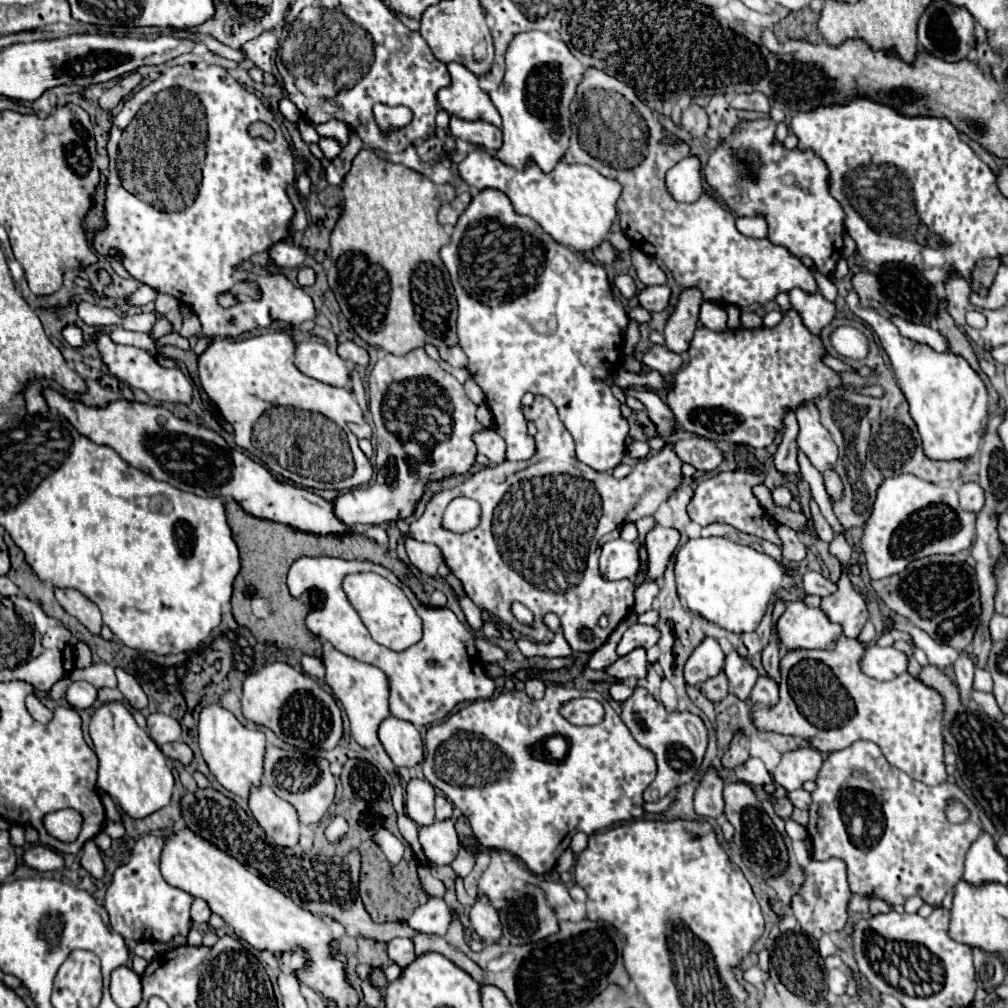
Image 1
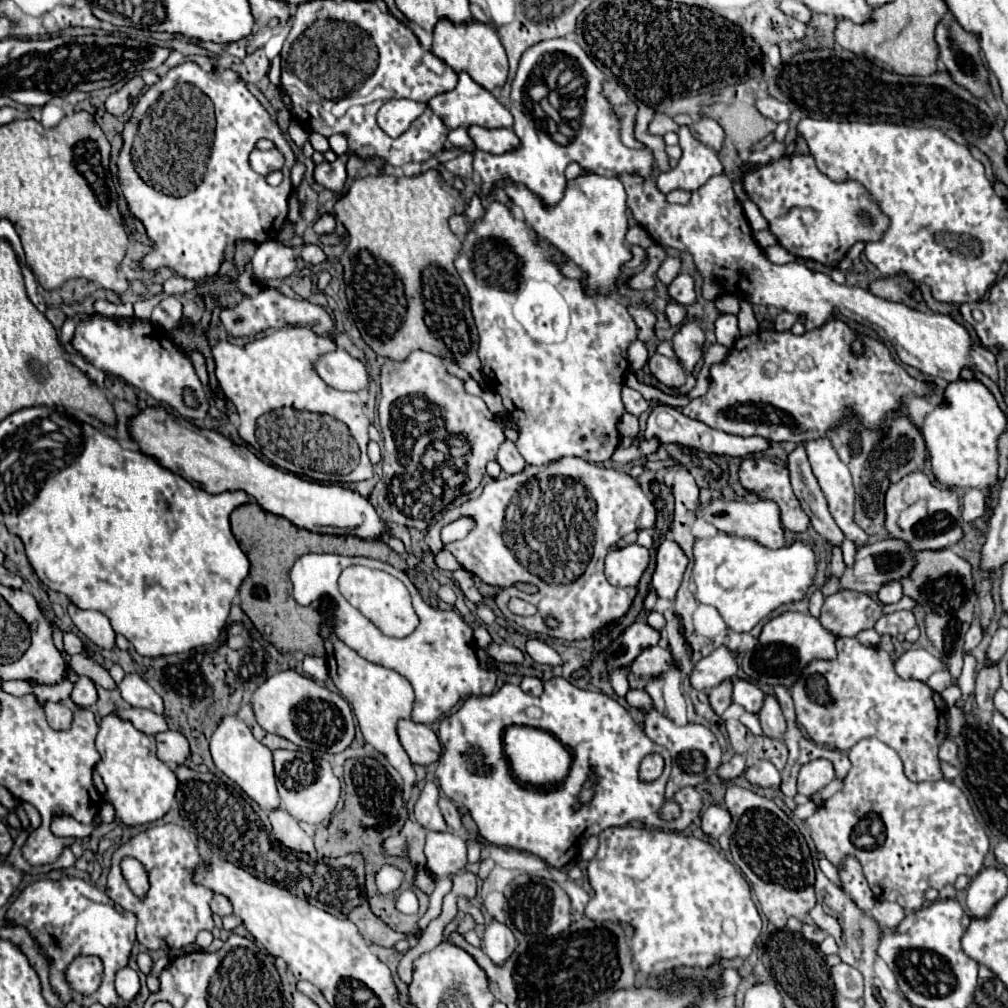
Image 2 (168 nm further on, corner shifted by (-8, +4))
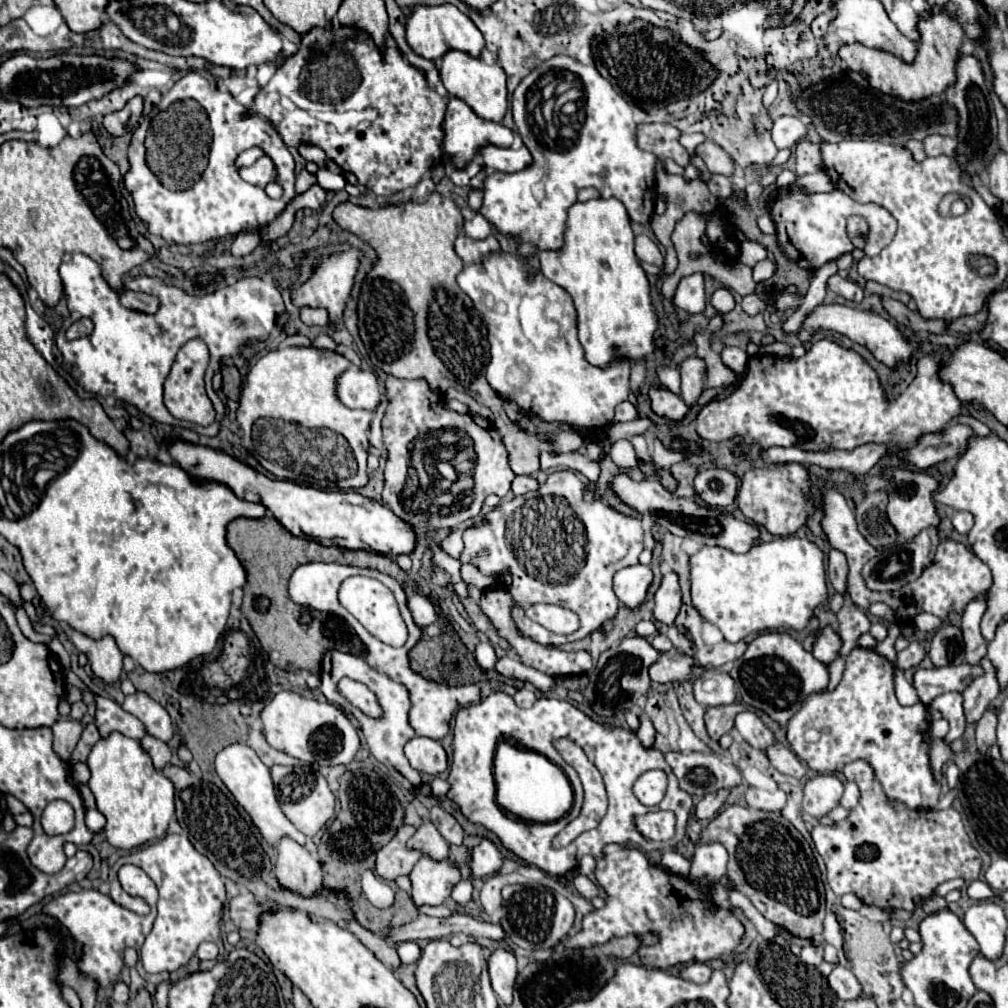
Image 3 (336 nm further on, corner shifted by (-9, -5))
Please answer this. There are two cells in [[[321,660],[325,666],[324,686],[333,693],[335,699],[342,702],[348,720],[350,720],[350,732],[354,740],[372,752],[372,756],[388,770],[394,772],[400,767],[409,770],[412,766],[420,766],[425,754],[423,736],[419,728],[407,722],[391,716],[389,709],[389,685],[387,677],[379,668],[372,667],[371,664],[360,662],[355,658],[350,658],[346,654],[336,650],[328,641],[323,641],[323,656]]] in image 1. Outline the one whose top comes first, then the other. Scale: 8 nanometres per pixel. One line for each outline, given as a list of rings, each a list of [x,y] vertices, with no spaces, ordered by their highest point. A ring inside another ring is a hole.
[[[323,641],[323,656],[321,660],[325,666],[324,686],[333,693],[335,699],[342,702],[348,720],[350,720],[350,732],[354,740],[372,752],[372,756],[388,770],[394,772],[394,763],[384,751],[384,747],[378,738],[378,728],[382,720],[391,715],[389,709],[389,685],[387,677],[379,668],[372,667],[371,664],[360,662],[355,658],[350,658],[346,654],[336,650],[328,641]]]
[[[388,716],[382,720],[378,728],[378,738],[384,747],[384,751],[394,763],[396,769],[406,767],[409,770],[412,766],[420,766],[425,754],[423,736],[419,728],[407,722],[399,720],[395,716]]]

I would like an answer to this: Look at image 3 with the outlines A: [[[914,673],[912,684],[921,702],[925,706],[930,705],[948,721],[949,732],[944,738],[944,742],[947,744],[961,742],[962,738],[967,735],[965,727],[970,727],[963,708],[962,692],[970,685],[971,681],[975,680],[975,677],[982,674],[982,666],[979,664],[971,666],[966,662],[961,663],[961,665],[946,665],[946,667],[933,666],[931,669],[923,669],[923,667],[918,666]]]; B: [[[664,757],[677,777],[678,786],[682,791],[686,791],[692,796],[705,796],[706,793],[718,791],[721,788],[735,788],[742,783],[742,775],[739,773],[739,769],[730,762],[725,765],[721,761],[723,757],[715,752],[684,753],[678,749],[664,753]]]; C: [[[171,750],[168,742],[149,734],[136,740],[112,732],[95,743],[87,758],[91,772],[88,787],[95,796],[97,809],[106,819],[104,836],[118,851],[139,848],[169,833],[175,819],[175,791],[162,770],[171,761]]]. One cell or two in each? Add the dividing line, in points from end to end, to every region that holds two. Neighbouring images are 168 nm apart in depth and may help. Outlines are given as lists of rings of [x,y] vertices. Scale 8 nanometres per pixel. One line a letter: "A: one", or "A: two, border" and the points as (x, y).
A: two, border (961, 692), (943, 692), (930, 704)
B: one
C: two, border (140, 740), (139, 743), (150, 757), (151, 763), (161, 772)

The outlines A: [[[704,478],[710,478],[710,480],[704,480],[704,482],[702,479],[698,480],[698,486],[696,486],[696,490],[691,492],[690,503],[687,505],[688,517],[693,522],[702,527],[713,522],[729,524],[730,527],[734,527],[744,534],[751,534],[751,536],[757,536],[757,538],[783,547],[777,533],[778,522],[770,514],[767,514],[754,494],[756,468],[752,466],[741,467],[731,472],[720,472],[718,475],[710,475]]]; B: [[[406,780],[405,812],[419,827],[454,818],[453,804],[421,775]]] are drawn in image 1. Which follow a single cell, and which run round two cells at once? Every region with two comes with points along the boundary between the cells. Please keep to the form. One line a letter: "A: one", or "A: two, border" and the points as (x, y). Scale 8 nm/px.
A: one
B: two, border (436, 791), (434, 796), (435, 820)

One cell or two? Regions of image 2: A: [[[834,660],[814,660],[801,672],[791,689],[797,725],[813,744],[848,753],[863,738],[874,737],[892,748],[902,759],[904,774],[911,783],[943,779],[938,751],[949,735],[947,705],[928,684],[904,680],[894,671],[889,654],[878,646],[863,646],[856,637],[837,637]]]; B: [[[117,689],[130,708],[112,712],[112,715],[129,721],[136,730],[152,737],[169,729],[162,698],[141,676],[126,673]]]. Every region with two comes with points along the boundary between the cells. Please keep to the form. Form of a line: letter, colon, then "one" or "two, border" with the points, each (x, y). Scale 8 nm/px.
A: one
B: two, border (130, 707), (146, 708), (164, 715)

